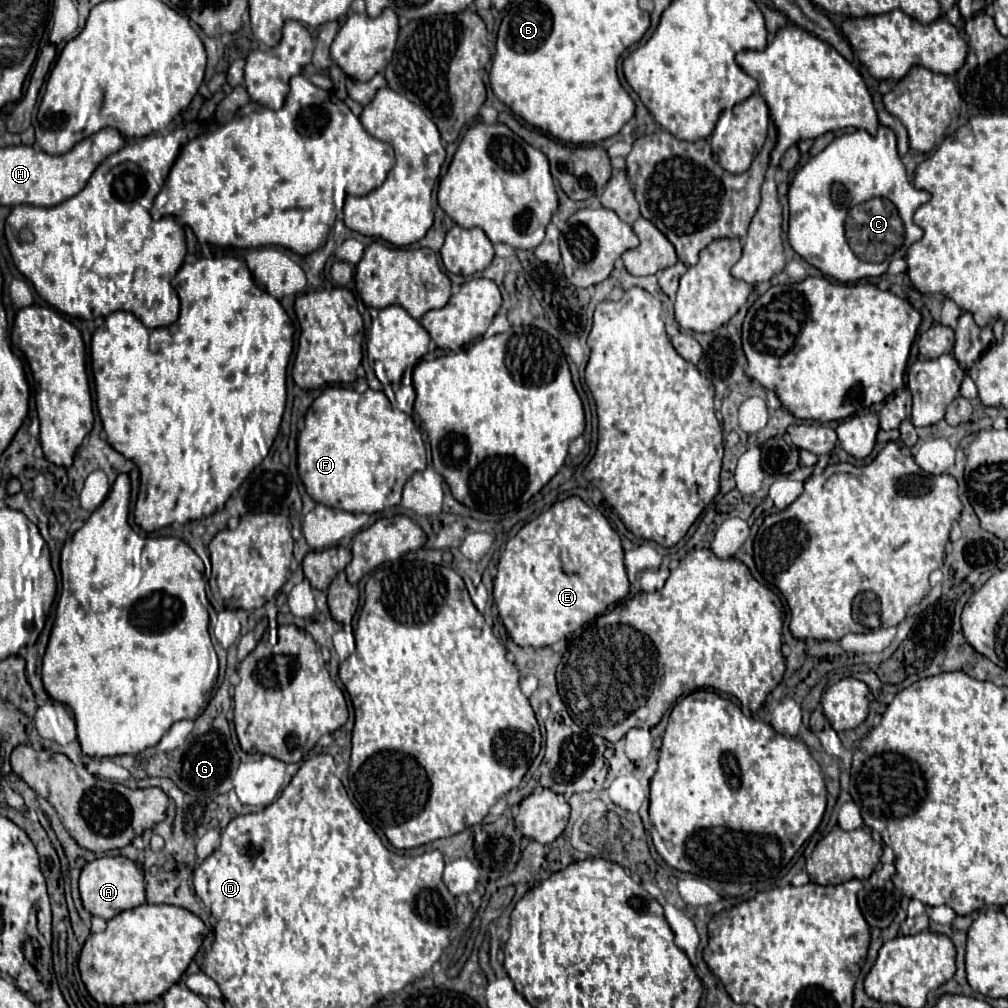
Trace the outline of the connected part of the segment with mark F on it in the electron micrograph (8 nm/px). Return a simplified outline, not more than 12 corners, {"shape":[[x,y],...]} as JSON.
{"shape":[[328,385],[297,466],[315,502],[373,514],[427,466],[381,390]]}

